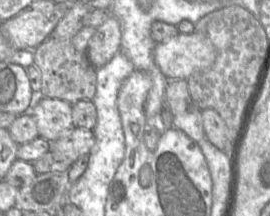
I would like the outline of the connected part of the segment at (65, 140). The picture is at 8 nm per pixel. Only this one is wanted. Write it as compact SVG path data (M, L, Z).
M72 128L56 141L50 142L49 152L61 155L64 159L75 163L80 157L88 155L95 144L92 130Z

